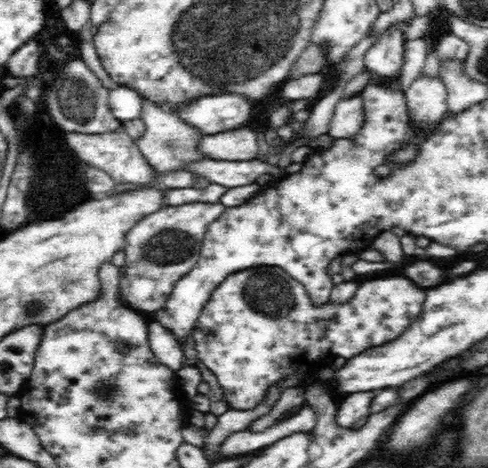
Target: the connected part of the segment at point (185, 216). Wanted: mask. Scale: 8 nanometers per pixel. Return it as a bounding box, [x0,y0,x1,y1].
[119,198,225,314]

